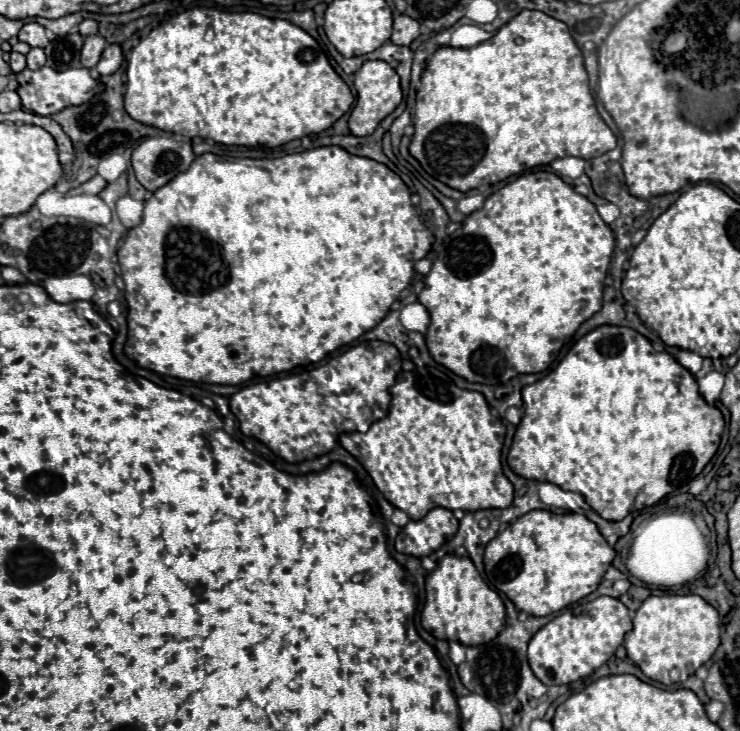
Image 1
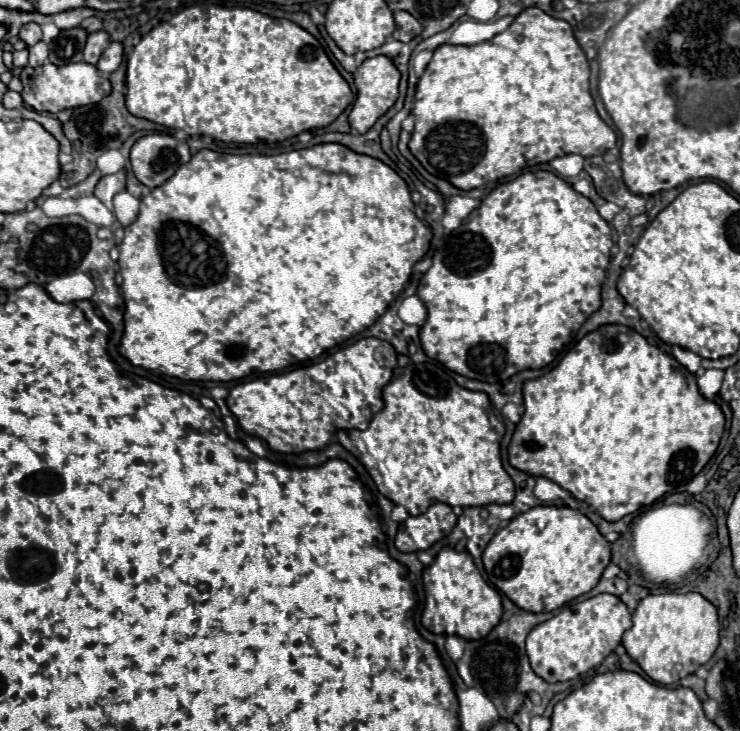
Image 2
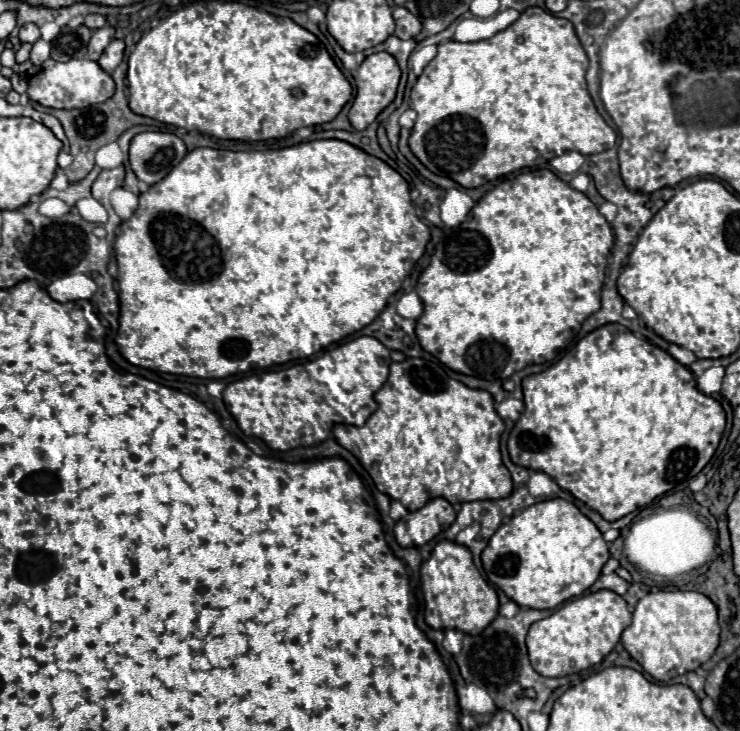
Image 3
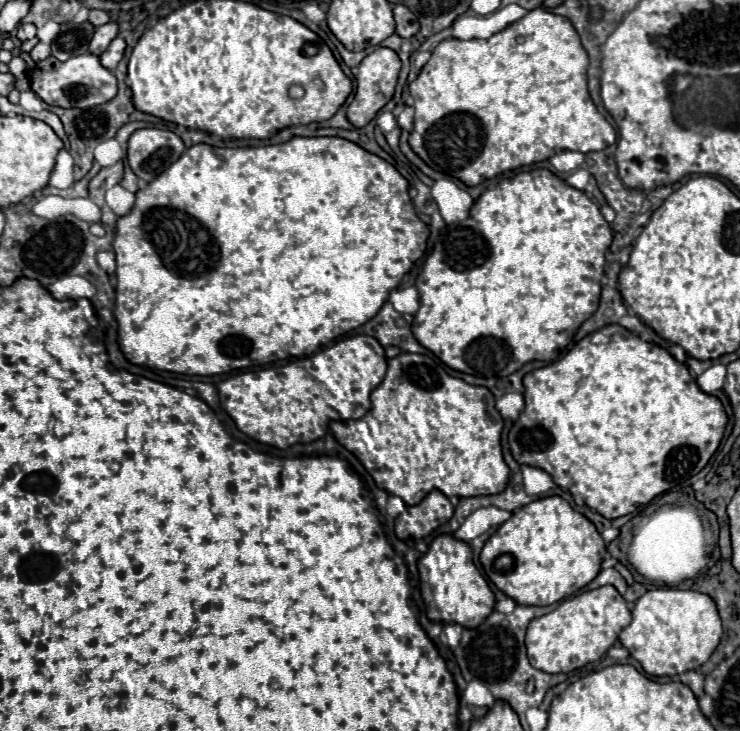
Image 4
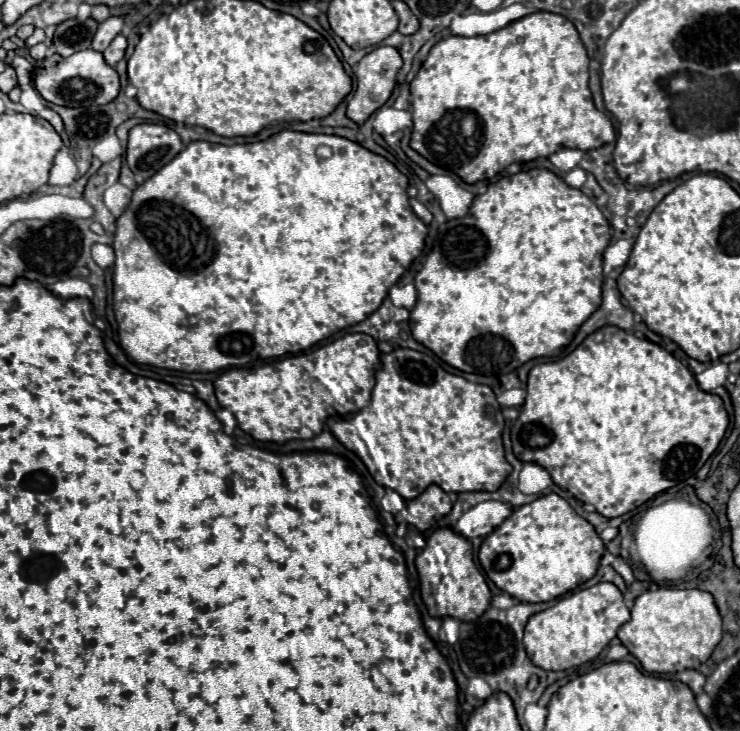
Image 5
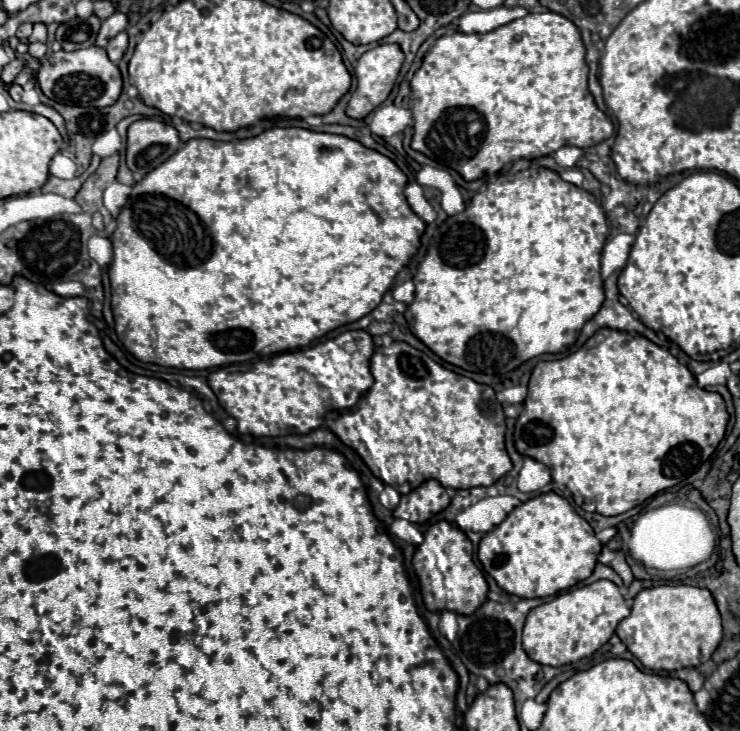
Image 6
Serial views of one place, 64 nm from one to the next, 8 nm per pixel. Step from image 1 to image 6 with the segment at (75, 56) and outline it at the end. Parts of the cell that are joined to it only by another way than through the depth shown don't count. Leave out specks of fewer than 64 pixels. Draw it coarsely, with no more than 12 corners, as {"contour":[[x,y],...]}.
{"contour":[[74,18],[56,30],[64,50],[96,42],[100,18]]}

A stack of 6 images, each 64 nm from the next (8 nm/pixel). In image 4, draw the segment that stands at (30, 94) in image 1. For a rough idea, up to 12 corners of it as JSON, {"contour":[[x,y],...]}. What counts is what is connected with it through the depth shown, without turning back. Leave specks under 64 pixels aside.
{"contour":[[96,54],[54,56],[30,74],[52,106],[92,108],[118,92]]}

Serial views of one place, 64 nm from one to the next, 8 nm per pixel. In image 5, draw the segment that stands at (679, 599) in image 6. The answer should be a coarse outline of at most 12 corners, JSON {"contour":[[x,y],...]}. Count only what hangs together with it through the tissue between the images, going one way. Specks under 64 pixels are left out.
{"contour":[[656,588],[618,638],[652,674],[704,664],[722,638],[710,592]]}

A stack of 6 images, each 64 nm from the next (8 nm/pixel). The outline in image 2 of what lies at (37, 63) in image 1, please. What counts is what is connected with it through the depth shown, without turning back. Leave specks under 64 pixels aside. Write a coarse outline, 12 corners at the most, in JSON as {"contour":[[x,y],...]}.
{"contour":[[38,42],[30,48],[30,66],[48,60],[48,46]]}

